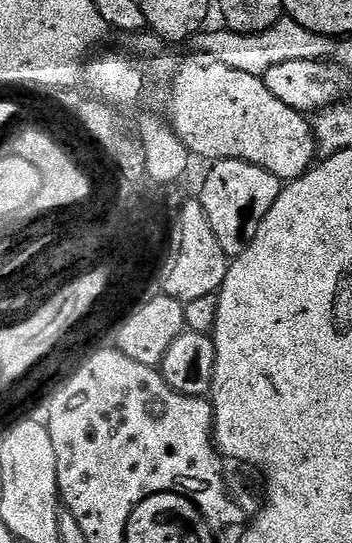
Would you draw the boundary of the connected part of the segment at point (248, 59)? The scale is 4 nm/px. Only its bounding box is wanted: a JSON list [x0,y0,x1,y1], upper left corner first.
[198,17,334,77]

